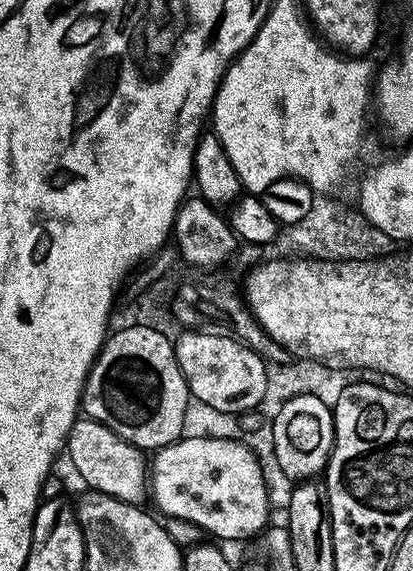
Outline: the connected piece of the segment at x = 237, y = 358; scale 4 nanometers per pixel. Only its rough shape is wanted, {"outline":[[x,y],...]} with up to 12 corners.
{"outline":[[224,331],[177,336],[195,400],[259,410],[269,366]]}

